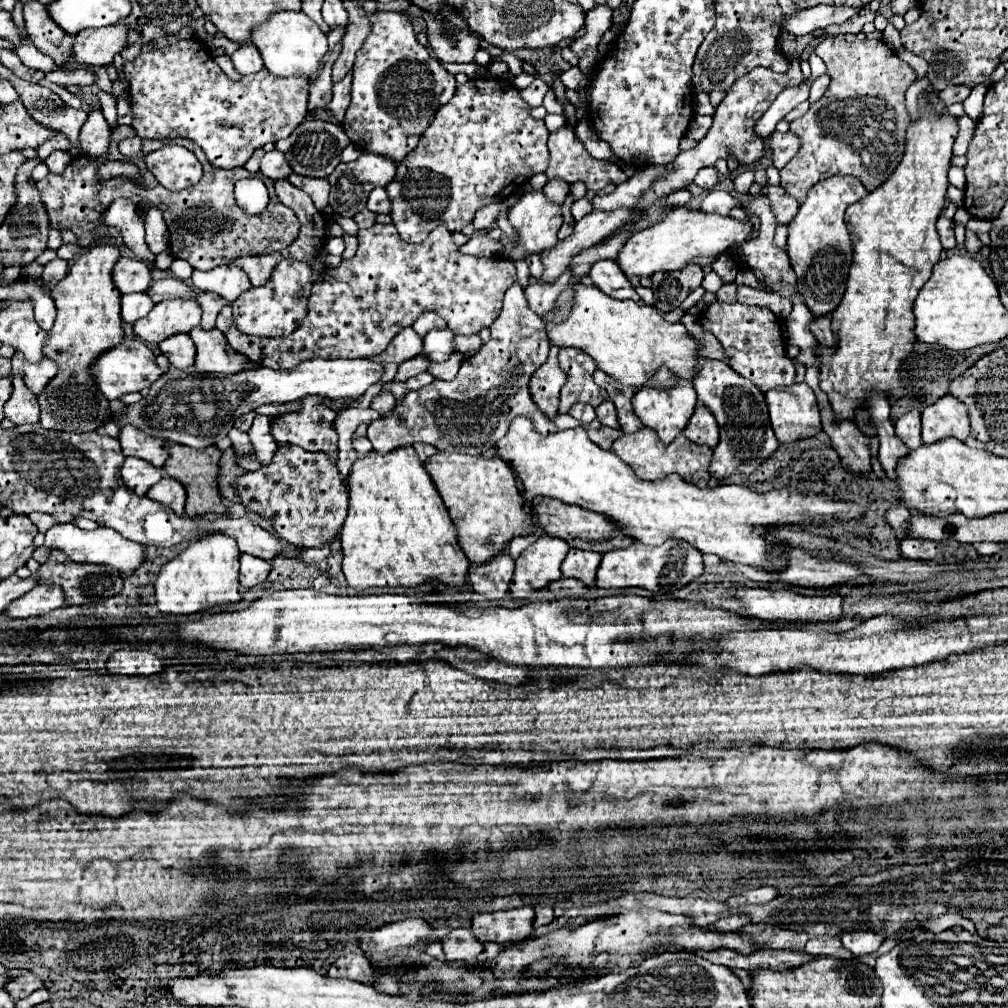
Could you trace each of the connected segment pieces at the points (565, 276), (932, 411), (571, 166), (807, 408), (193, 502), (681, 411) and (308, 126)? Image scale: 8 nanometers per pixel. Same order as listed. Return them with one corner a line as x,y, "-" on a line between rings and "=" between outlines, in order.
566,269
554,283
544,283
544,281
538,281
538,283
532,283
526,287
526,299
528,299
528,307
538,313
538,315
544,315
548,311
554,309
556,305
556,299
558,295
570,285
572,281
572,271
=
950,393
922,411
922,441
934,443
944,437
964,441
970,435
968,407
=
562,127
562,129
554,131
554,133
550,133
548,149
550,149
550,165
546,169
546,177
548,179
556,179
558,177
558,179
564,179
566,183
582,181
586,185
586,189
592,189
592,191
604,189
606,185
610,185
610,181
626,181
628,179
618,165
606,163
606,161
596,161
584,149
584,145
578,141
578,137
576,137
572,127
=
808,383
790,385
788,391
766,393
772,429
780,443
814,437
822,431
816,395
=
164,443
164,449
168,451
168,459
162,467
162,473
166,477
178,479
184,489
186,489
186,515
194,517
194,515
202,515
202,513
224,513
226,507
220,501
218,495
218,459
220,459
220,449
218,447
206,447
206,449
190,449
186,445
178,445
178,443
=
660,367
650,381
654,385
646,385
640,391
636,391
636,395
632,399
634,413
640,417
640,421
646,427
652,427
658,433
662,443
672,443
674,437
682,433
682,429
686,427
688,419
692,417
692,413
696,409
696,391
690,381
676,377
666,367
=
306,119
286,139
276,141
276,149
284,153
288,165
292,167
294,173
306,175
306,177
326,179
340,163
340,153
348,143
350,141
348,141
348,135
344,133
342,125
318,121
318,119

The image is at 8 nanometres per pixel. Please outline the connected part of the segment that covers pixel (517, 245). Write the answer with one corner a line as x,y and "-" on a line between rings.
528,191
520,197
520,201
510,209
508,213
508,221
514,229
514,233
518,235
516,241
512,241
510,237
502,235
500,237
500,243
502,243
502,251
500,255
512,263
520,261
520,259
526,259
530,255
539,254
544,250
553,248
558,239
556,239
556,233
562,225
562,211
560,211
560,205
554,205
550,201
546,201
544,193
542,191

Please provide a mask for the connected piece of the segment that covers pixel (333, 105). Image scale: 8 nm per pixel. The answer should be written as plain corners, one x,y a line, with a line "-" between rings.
350,73
340,83
334,85
334,97
332,97
328,109
334,113
334,121
338,121
338,123
344,119
344,113
350,105
350,85
352,85

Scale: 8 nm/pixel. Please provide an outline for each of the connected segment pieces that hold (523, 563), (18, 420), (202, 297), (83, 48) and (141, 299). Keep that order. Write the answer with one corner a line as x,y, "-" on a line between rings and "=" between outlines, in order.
542,535
516,559
516,571
510,583
514,599
528,599
534,589
546,587
550,581
562,577
560,565
570,551
568,541
560,537
=
10,375
10,381
14,385
14,393
10,401
4,405
6,419
10,419
14,425
38,423
40,409
36,395
24,385
24,379
20,375
=
198,293
196,301
200,303
200,307
204,311
202,313
202,323
200,323
202,329
212,329
214,323
216,323
216,317
220,313
220,309
226,307
226,305
230,305
228,301
224,301
224,297
220,297
216,293
=
126,23
100,27
100,29
84,29
74,35
74,57
78,63
88,65
110,65
116,55
126,49
130,27
=
130,293
130,295
122,295
122,319
126,323
136,323
138,319
146,317
148,311
152,311
154,303
150,301
150,297
146,293

